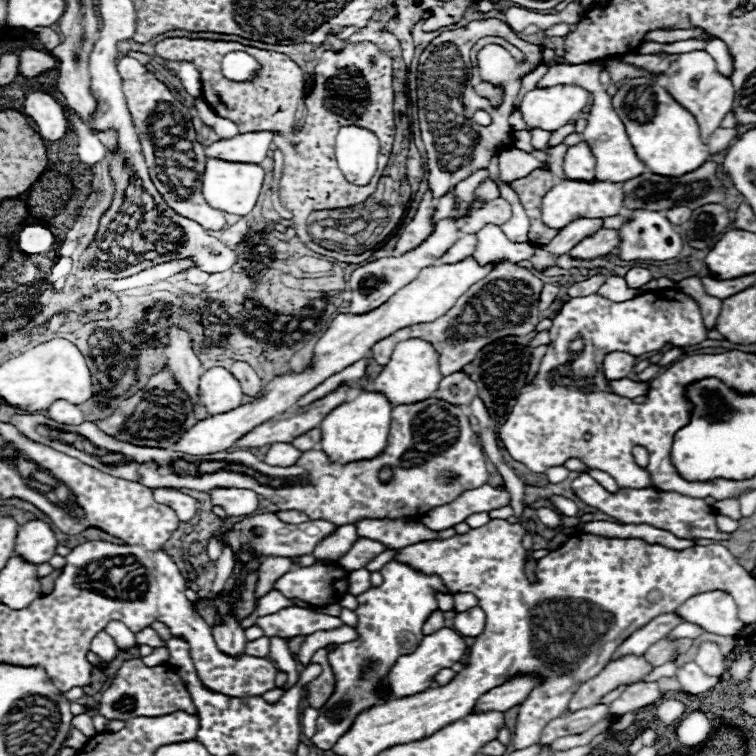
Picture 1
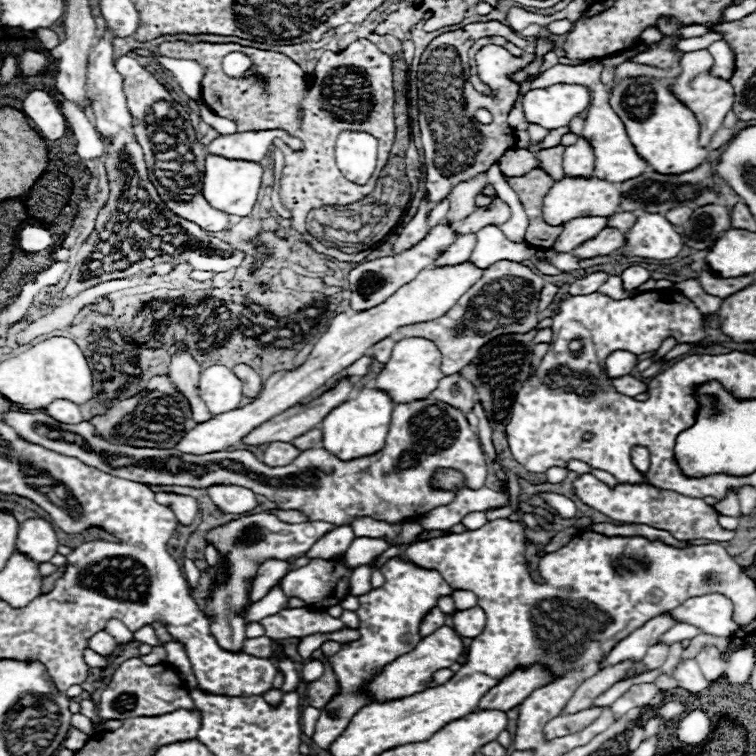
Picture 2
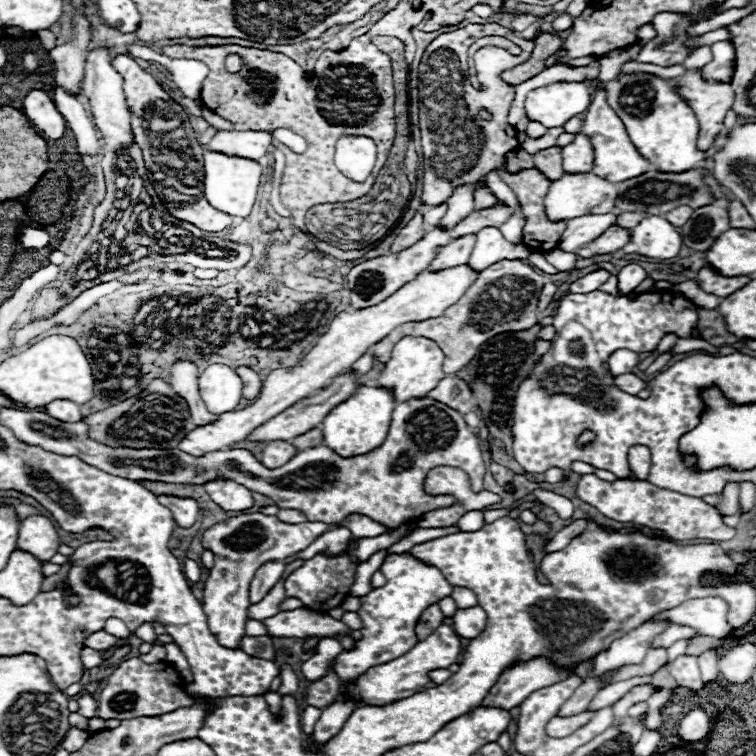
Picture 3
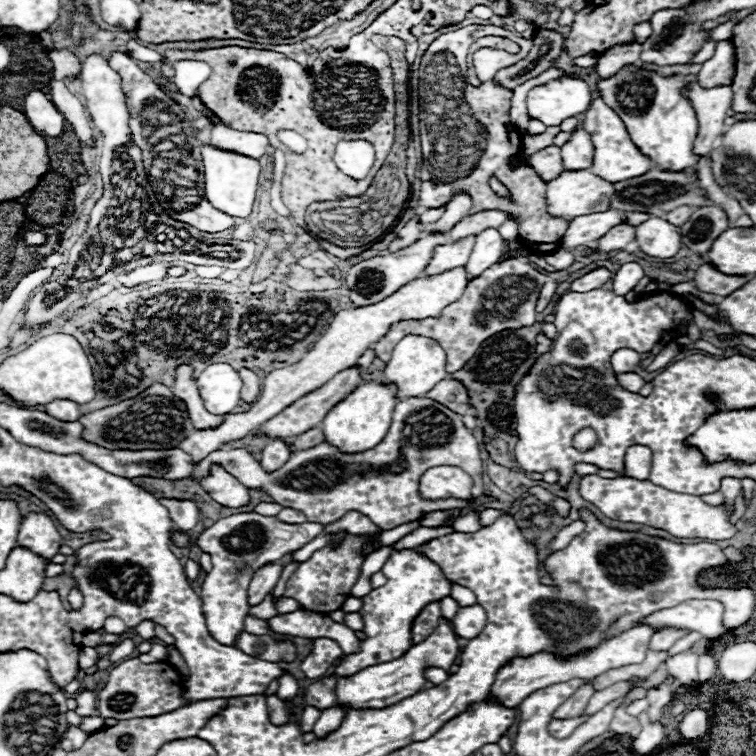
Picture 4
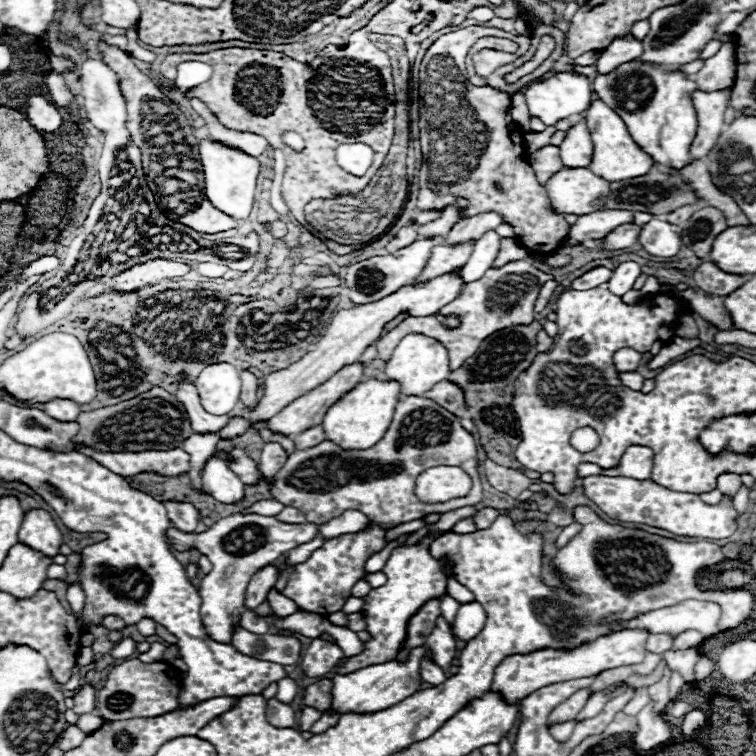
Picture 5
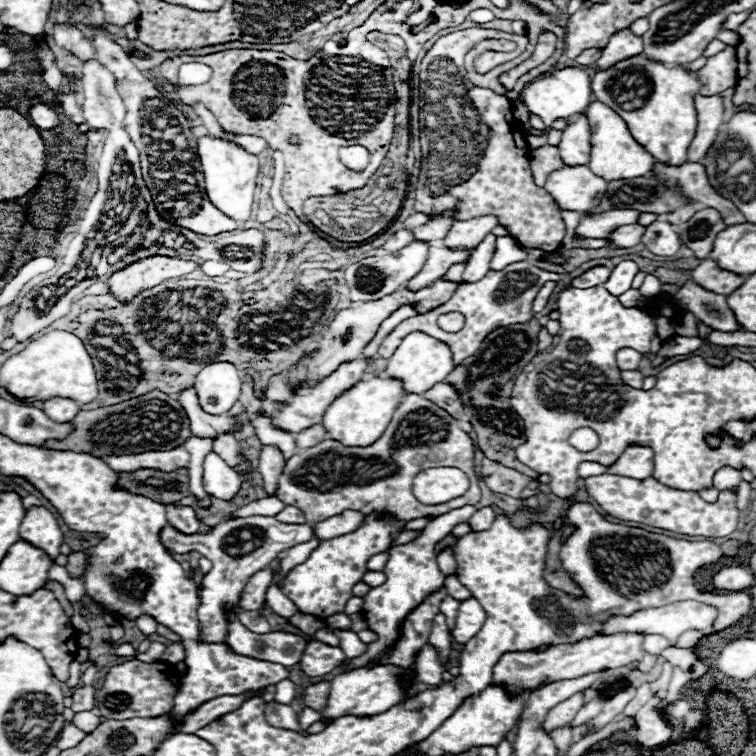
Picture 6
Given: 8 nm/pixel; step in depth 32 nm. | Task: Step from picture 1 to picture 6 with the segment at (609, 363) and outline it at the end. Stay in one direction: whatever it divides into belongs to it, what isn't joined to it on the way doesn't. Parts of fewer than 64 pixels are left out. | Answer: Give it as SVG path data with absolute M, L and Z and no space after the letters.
M622 348L616 354L616 364L620 370L636 370L640 364L640 358L642 358L640 352L636 352L632 348Z

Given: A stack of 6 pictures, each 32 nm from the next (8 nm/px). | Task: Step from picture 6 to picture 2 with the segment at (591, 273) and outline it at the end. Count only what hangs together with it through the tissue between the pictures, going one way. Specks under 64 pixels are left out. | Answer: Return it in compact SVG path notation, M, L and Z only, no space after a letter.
M606 272L588 274L588 276L580 278L580 280L576 280L574 284L570 284L568 294L592 294L592 292L596 292L606 280L608 280L608 274L606 274Z

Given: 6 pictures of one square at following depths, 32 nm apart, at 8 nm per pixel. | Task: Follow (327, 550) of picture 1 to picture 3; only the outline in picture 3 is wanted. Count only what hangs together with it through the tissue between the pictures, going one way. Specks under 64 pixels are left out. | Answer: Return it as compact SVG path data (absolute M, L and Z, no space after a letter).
M338 528L338 530L330 530L330 532L324 532L322 536L318 536L308 548L304 548L302 552L298 552L296 554L296 558L300 558L300 560L308 560L310 556L314 556L314 554L318 554L318 552L330 552L330 554L334 554L334 552L340 552L340 550L344 550L344 546L346 546L346 542L352 538L352 534L346 530L346 528Z

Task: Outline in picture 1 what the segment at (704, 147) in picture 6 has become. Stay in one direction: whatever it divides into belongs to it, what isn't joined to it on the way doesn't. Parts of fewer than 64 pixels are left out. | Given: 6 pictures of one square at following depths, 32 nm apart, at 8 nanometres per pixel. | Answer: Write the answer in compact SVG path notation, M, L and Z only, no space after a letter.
M694 50L694 52L680 54L676 60L676 74L668 76L664 86L686 110L690 110L694 114L694 118L700 126L700 134L702 134L704 144L708 142L710 134L716 128L720 128L722 118L732 110L734 86L728 78L716 74L716 62L712 60L712 56L706 50Z

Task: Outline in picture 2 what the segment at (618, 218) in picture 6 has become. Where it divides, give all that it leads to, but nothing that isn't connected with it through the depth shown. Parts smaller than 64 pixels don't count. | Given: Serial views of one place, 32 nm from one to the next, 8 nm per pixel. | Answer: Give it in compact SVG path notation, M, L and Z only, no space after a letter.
M582 216L582 218L574 218L570 220L562 234L558 236L558 240L554 242L554 246L550 250L556 252L572 252L574 248L578 248L582 242L594 238L596 234L602 232L602 228L608 226L608 216Z

